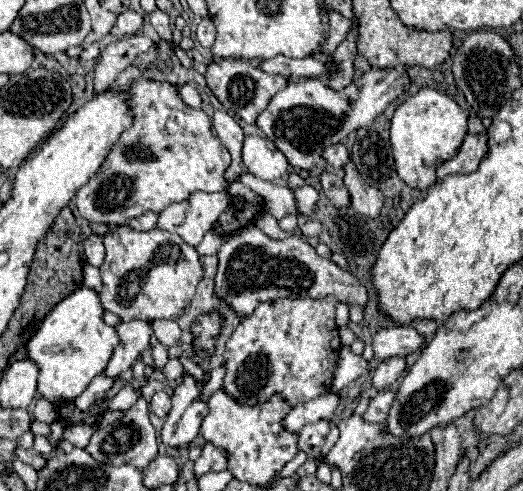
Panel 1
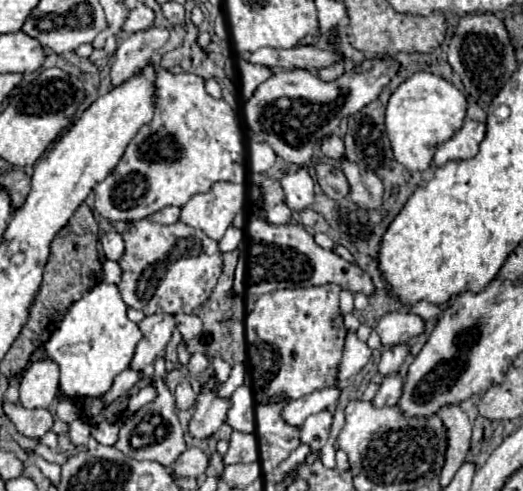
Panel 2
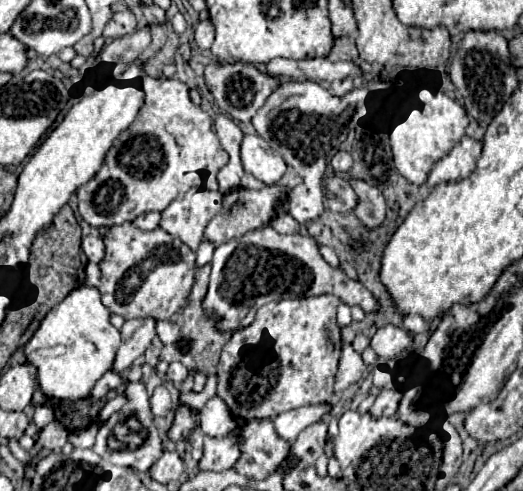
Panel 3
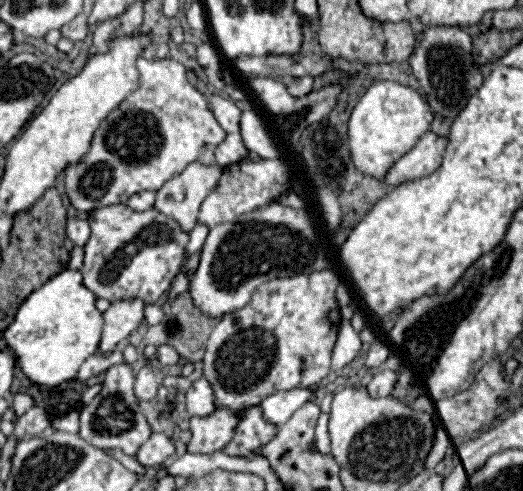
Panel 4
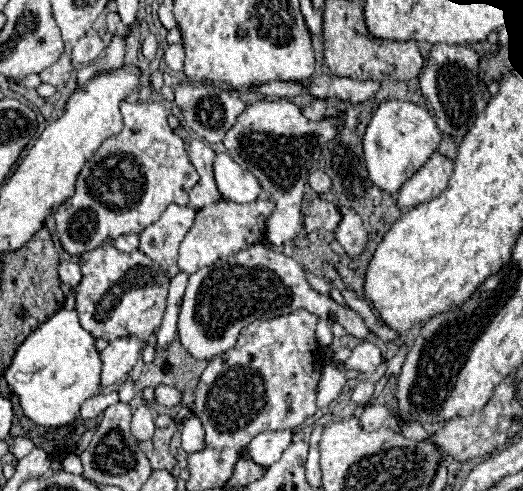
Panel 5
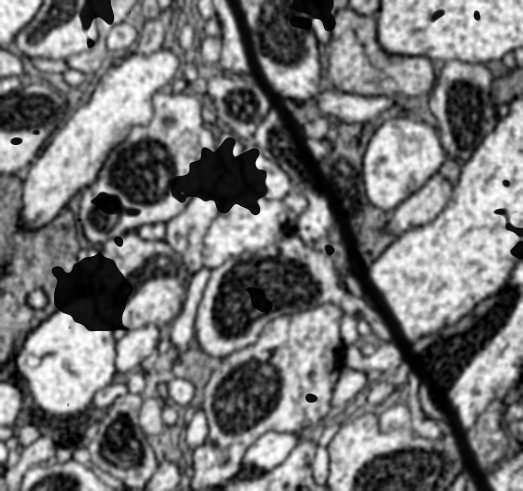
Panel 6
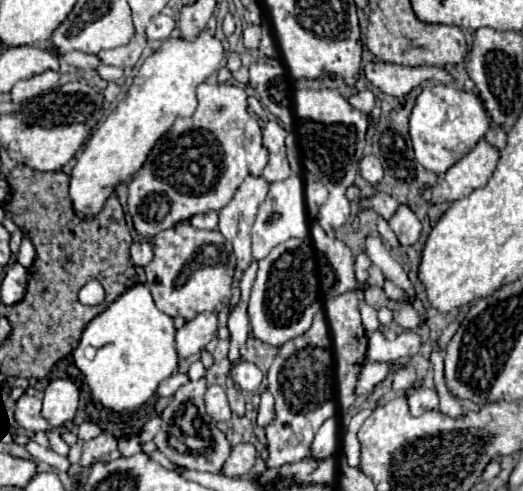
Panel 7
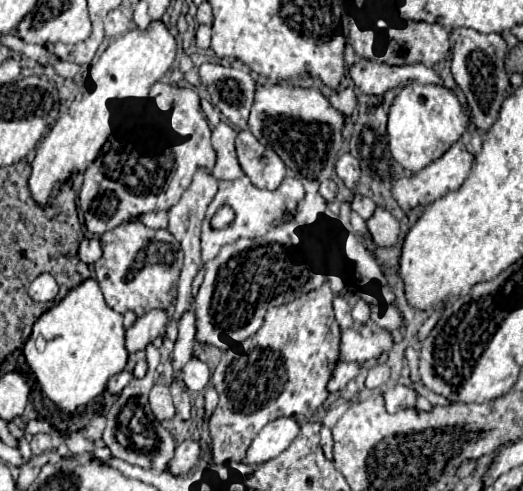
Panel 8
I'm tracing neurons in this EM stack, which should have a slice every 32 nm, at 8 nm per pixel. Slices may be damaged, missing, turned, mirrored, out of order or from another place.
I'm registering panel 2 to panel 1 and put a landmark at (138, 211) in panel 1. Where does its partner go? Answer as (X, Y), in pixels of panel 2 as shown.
(158, 206)

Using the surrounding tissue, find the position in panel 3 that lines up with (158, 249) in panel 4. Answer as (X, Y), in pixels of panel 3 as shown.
(168, 268)

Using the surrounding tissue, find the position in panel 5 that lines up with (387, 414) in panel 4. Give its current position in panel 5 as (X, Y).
(379, 448)

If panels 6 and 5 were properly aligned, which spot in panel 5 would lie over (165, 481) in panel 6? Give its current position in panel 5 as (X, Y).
(163, 486)

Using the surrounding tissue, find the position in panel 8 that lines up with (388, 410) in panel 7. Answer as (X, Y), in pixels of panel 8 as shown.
(363, 407)

